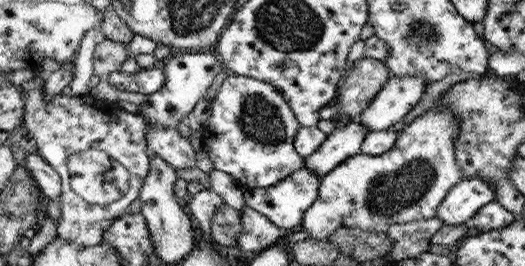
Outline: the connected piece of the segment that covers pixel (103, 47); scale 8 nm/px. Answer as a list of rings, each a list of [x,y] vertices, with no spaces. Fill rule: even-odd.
[[[103,39],[95,46],[93,52],[94,75],[112,75],[121,69],[128,57],[129,51],[126,44]]]

